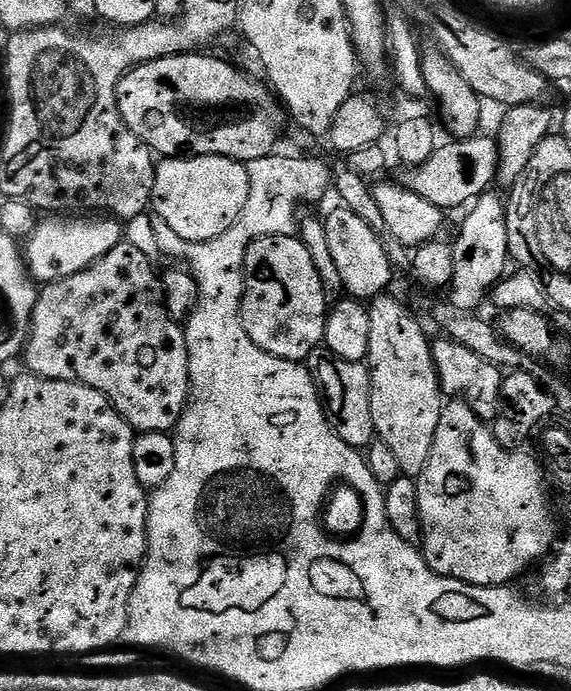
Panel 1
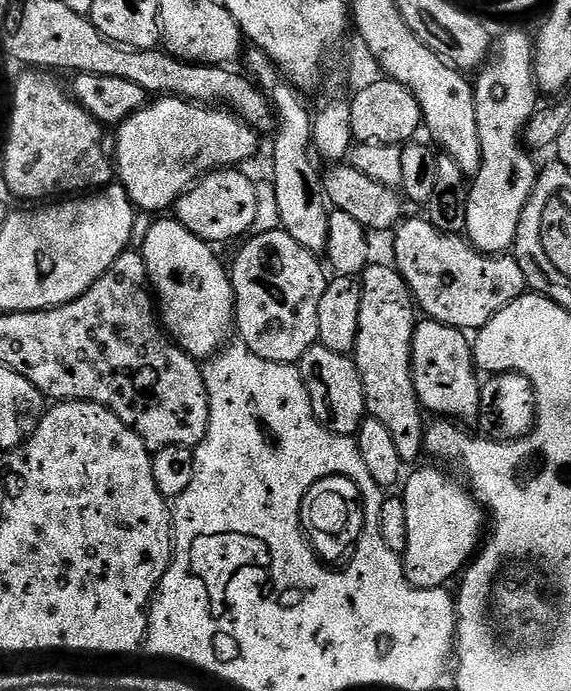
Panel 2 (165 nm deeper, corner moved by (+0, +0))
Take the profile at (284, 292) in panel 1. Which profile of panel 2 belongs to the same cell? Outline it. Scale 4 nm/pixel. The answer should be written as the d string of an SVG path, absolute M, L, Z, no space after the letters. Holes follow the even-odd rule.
M283 230L255 233L240 246L236 261L230 264L232 293L236 296L235 331L238 336L240 332L239 339L254 350L258 358L299 365L302 354L318 343L318 302L322 302L322 294L329 282L329 277L324 276L325 265L316 261L319 260L317 253L298 246L298 242Z

